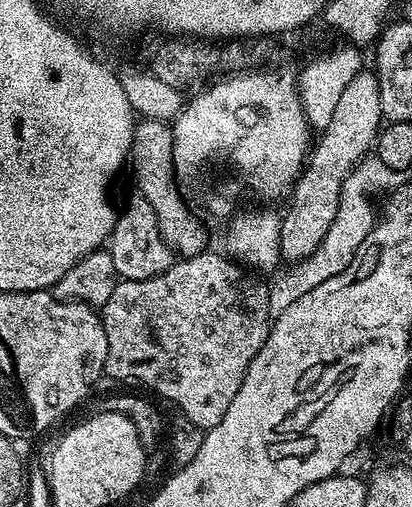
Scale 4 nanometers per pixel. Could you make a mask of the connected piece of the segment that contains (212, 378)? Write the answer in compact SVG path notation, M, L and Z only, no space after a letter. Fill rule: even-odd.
M202 252L196 254L194 258L182 257L180 260L174 261L172 266L162 274L151 279L118 281L115 292L111 292L107 304L100 307L99 310L99 317L107 336L105 374L108 377L118 378L121 382L138 382L139 385L146 386L147 389L154 390L157 394L162 394L167 401L174 402L185 413L184 421L190 427L196 427L202 432L208 432L215 424L219 424L219 420L223 420L227 408L231 408L231 400L235 400L235 392L239 392L241 382L245 378L245 373L254 355L259 352L259 348L263 348L271 325L270 287L260 286L255 279L248 278L235 263L228 262L223 255L209 253Z

